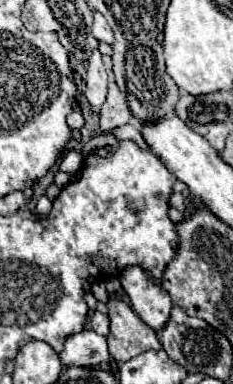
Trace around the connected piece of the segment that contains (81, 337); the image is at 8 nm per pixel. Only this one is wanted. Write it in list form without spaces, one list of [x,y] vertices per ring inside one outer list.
[[[92,329],[72,333],[64,343],[60,359],[64,365],[108,365],[110,353],[106,337],[94,333]]]

